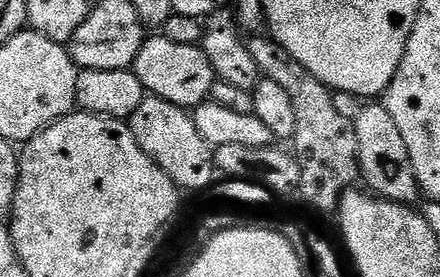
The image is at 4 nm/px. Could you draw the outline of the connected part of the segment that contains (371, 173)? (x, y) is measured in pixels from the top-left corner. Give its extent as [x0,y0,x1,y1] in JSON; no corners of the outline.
[332,91,420,205]

